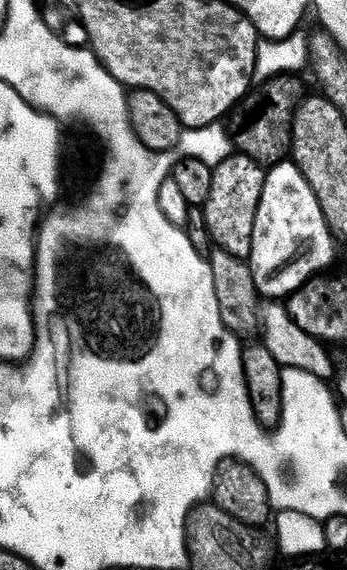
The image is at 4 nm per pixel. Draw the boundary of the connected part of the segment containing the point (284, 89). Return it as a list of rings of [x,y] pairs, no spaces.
[[[280,75],[267,83],[261,83],[255,90],[249,91],[239,107],[231,113],[230,137],[235,151],[241,156],[248,156],[265,170],[273,164],[282,164],[289,159],[292,118],[305,95],[303,86],[296,80],[299,79],[291,75]]]

